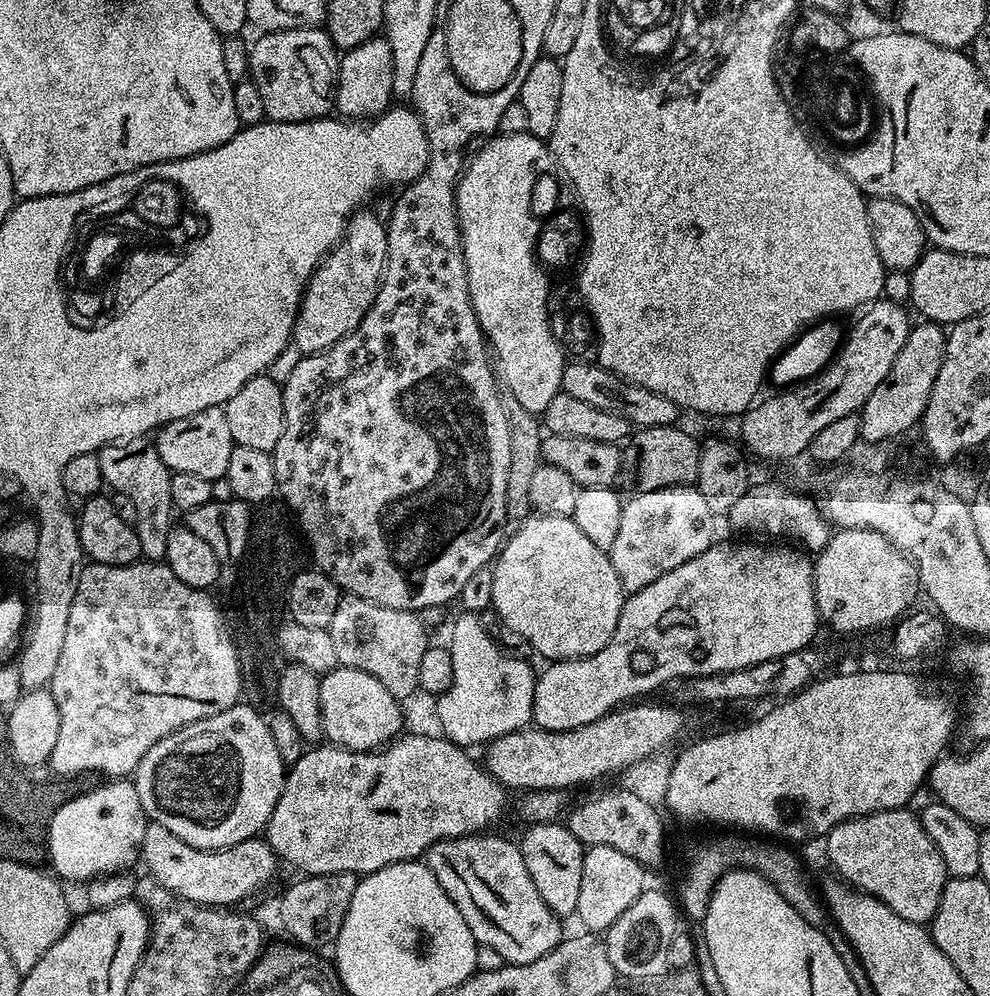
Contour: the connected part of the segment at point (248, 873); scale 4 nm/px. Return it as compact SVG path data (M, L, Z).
M151 822L144 825L140 856L142 857L142 864L144 860L145 866L148 867L145 868L147 875L157 880L166 890L170 890L181 900L189 900L195 904L207 904L209 906L239 905L236 904L239 900L254 895L275 874L276 864L278 865L276 851L268 844L267 839L243 840L229 848L195 848L186 842L182 842L182 838L178 838L178 834L170 834L170 830L166 830L166 826Z

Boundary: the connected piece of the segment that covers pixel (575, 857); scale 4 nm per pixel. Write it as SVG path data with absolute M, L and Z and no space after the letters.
M563 823L533 824L523 829L524 837L518 840L522 862L534 878L534 887L542 894L542 902L550 906L555 916L570 918L576 916L578 894L582 890L582 862L586 846Z

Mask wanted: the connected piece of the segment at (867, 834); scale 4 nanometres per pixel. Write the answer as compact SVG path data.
M895 808L835 824L826 837L826 843L828 843L828 860L832 863L833 870L837 872L833 873L843 883L878 898L886 906L890 906L890 910L894 910L898 918L906 918L906 922L931 925L938 910L938 902L942 902L942 890L947 886L950 877L942 862L942 854L938 854L938 846L930 842L915 811Z

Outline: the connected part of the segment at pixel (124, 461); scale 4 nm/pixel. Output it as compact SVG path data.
M135 436L133 440L121 440L107 444L99 453L102 478L105 485L115 494L126 494L138 510L138 522L134 525L140 543L140 554L145 561L160 562L166 554L168 534L173 527L174 509L170 498L172 473L158 458L158 450L151 439Z

